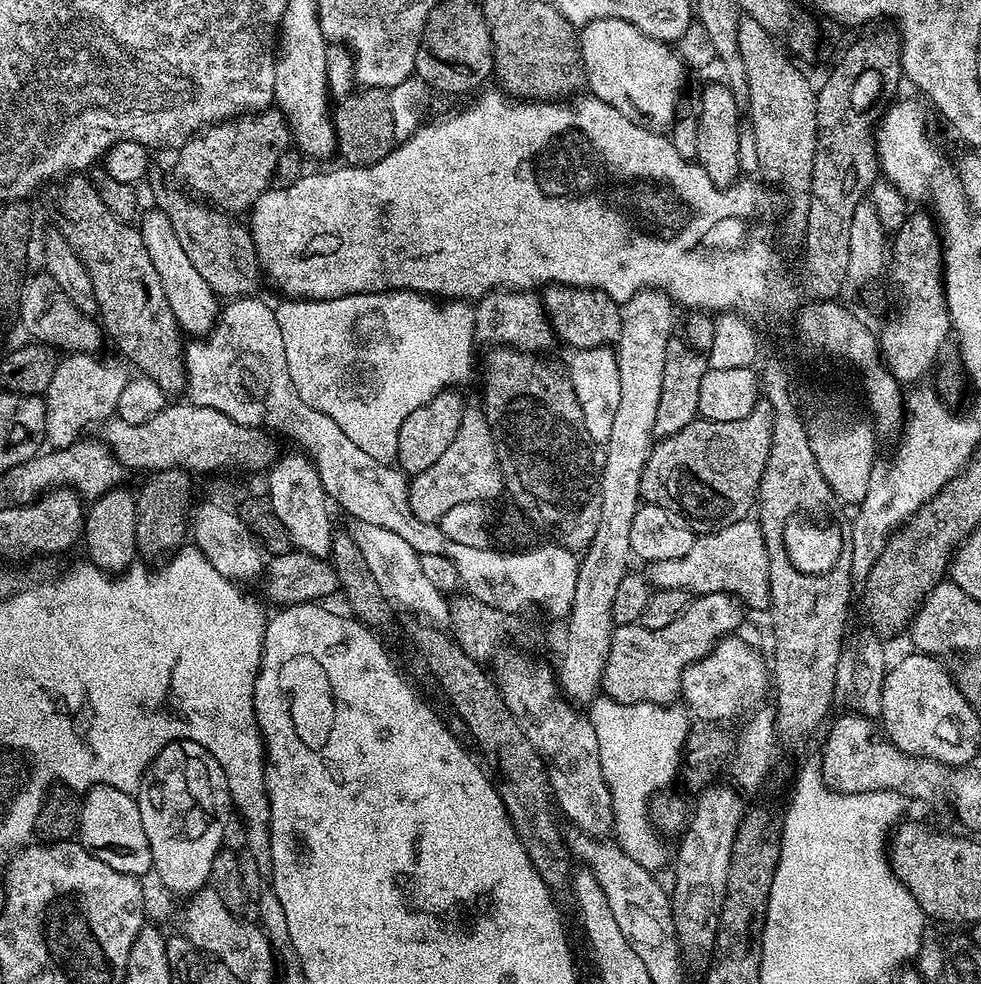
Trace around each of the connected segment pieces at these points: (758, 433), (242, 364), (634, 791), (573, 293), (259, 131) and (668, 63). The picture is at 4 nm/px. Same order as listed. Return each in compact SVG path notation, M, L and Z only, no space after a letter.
M763 398L750 414L746 414L746 418L738 418L738 422L714 422L703 418L691 420L686 427L678 430L678 434L670 434L653 443L640 478L640 499L646 504L657 504L666 506L666 510L674 510L700 534L730 526L745 519L751 513L748 511L757 507L760 479L771 445L772 408Z
M236 298L225 303L212 331L203 338L193 339L192 344L185 347L186 396L191 403L218 410L234 422L245 424L247 428L263 428L276 434L300 432L300 424L312 416L312 408L301 402L290 382L290 372L281 358L284 354L282 330L278 330L278 318L273 305L263 304L256 299Z
M603 694L597 695L596 699L591 701L591 708L590 719L594 726L594 734L598 736L598 758L602 778L606 778L606 786L610 790L614 806L615 843L623 852L630 854L630 858L634 858L638 866L659 870L667 860L669 863L670 852L669 849L668 852L664 849L659 836L661 833L654 827L650 805L652 797L663 793L667 789L664 787L681 771L682 757L686 751L690 731L689 713L683 707L667 704L620 704Z
M549 284L543 289L542 303L552 324L552 331L569 344L569 349L603 348L612 346L620 339L620 310L621 305L613 300L606 292L597 292L595 288L571 288L565 284Z
M279 110L253 112L230 120L221 120L218 124L210 124L193 134L175 153L176 176L185 184L183 187L189 193L203 198L217 209L228 214L247 213L256 199L268 191L272 184L272 175L278 166L278 158L282 158L282 154L289 151L289 148L290 133L284 113Z
M602 17L585 24L579 33L579 38L580 53L588 75L588 88L596 91L593 92L595 99L614 106L618 114L630 118L635 124L644 125L648 130L664 130L673 123L679 98L686 88L684 84L686 65L675 47L662 41L652 40L630 22L614 17Z

